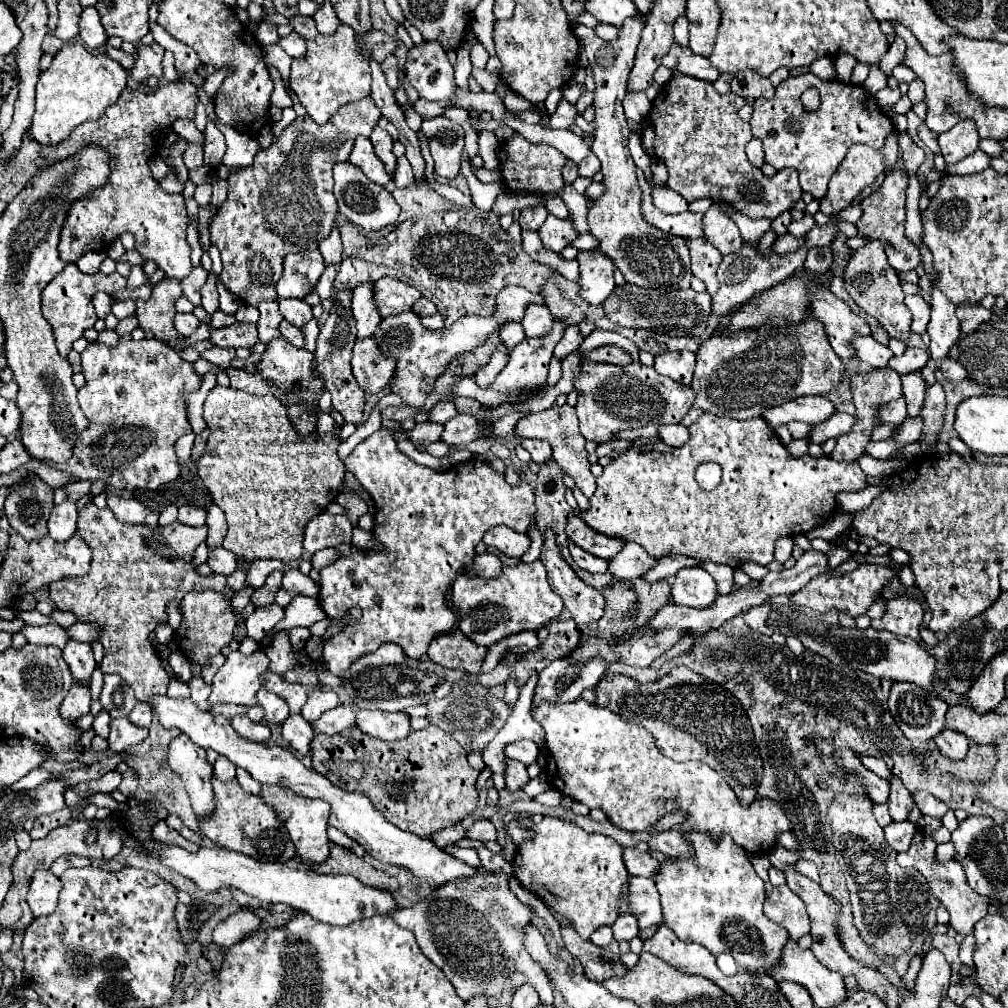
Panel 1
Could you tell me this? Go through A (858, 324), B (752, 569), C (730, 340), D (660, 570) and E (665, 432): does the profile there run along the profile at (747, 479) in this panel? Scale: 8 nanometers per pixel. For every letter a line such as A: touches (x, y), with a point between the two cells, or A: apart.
A: apart
B: touches (749, 561)
C: touches (731, 417)
D: touches (681, 554)
E: touches (687, 441)

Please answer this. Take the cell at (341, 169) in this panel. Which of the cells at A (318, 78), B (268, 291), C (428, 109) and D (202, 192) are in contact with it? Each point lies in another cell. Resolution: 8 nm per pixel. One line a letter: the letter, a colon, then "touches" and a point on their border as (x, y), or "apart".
A: apart
B: touches (333, 186)
C: apart
D: apart

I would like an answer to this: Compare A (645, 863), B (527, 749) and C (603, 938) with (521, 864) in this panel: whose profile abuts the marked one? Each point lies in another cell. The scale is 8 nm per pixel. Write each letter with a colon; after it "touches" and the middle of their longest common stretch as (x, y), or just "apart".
A: touches (625, 863)
B: apart
C: touches (599, 927)

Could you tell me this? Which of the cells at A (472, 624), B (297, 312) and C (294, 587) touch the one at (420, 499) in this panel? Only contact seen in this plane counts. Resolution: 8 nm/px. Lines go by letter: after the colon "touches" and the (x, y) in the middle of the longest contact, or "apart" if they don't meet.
A: touches (455, 612)
B: apart
C: touches (319, 588)

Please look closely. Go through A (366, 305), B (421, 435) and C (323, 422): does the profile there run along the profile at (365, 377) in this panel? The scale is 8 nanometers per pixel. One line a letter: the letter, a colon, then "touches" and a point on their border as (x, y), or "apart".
A: touches (365, 337)
B: apart
C: apart

